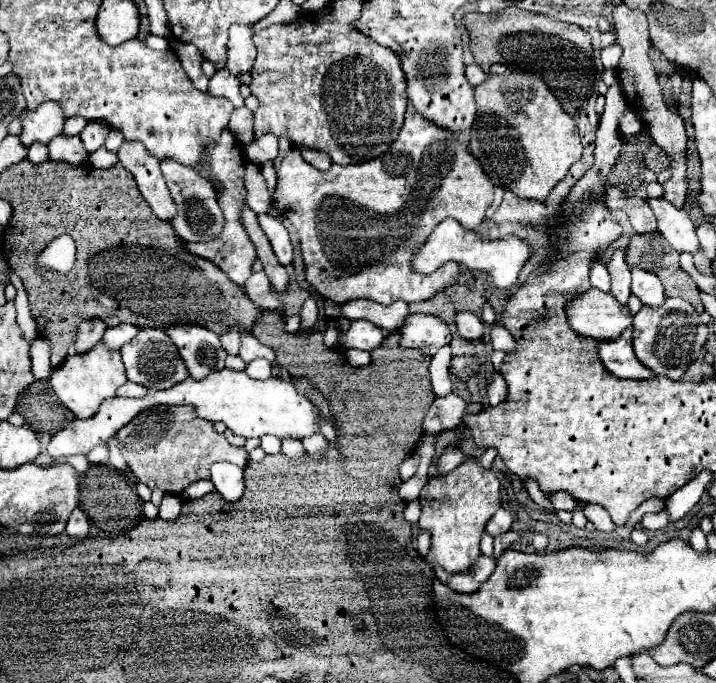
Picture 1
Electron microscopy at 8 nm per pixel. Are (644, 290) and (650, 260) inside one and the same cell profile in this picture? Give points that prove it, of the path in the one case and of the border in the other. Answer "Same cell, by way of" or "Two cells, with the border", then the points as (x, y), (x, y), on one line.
Two cells, with the border (630, 266), (638, 266), (656, 274), (664, 286), (664, 293), (667, 298)

